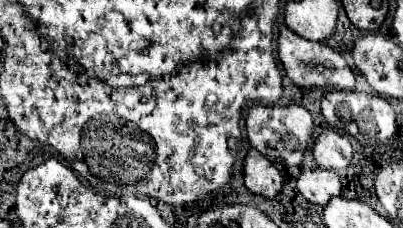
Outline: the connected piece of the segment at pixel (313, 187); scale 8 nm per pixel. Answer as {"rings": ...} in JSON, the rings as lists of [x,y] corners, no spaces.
{"rings":[[[301,169],[297,177],[297,191],[315,205],[325,205],[329,197],[341,195],[341,181],[331,169]]]}

